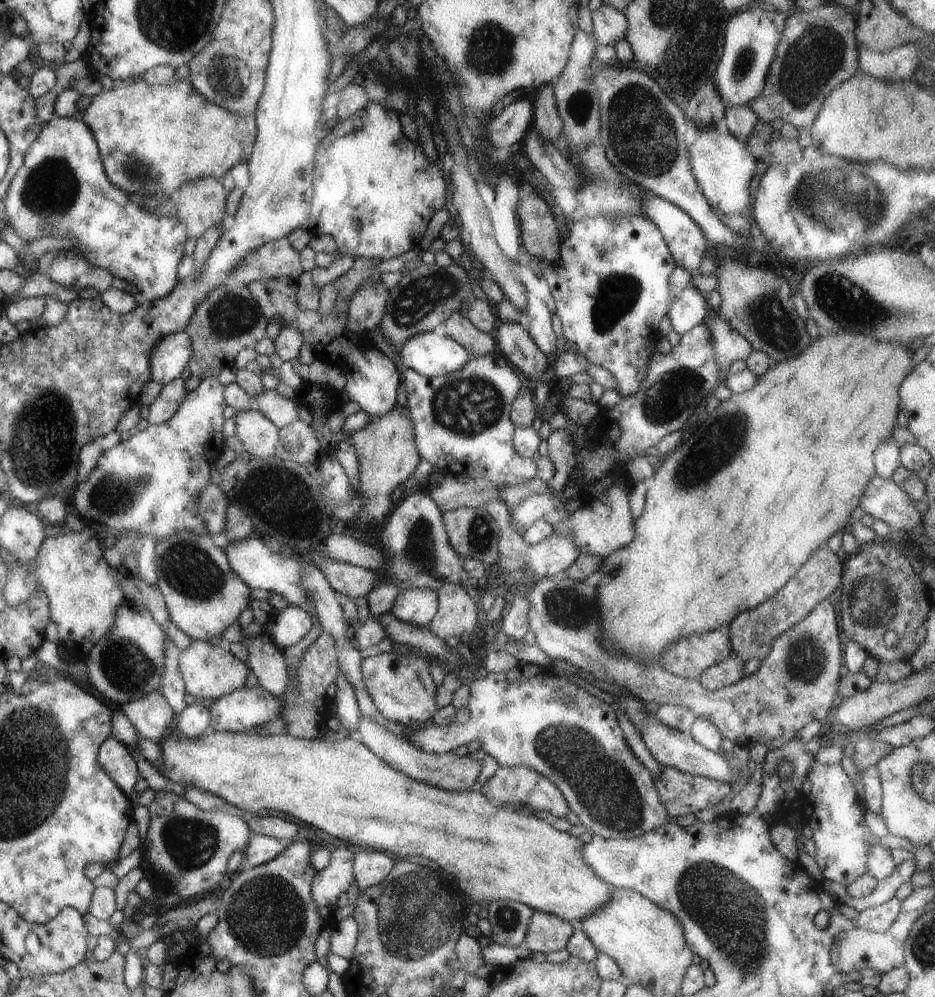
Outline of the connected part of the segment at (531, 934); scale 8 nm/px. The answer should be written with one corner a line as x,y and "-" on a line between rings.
534,911
528,921
522,944
531,953
547,955
565,948
574,930
573,922
567,922
553,914

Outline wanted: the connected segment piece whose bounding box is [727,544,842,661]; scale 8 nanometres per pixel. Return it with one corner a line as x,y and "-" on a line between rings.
825,544
819,546
805,560
805,564
801,564
795,576
791,576
791,580
785,582
785,586
779,588
773,596
761,602
759,606
749,608
747,612
741,612
735,620
731,620
731,624
727,626
731,653
739,656
743,661
749,658
763,659
777,636
799,624
819,602
835,595
840,586
841,572
842,562
839,562
837,556

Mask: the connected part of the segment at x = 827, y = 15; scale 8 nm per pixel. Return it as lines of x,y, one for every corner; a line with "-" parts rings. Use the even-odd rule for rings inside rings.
819,6
809,12
795,12
784,19
765,86
761,94
749,100
747,108
755,117
769,124
791,124
798,130
809,127
817,115
825,96
841,82
851,78
857,70
853,16
837,6

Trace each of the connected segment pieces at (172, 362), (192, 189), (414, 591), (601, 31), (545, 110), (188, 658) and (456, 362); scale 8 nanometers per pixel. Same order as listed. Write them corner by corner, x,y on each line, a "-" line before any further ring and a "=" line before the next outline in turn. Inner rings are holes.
179,330
177,334
163,336
151,350
149,356
149,378
151,381
165,385
180,376
191,356
189,334
=
203,176
196,180
191,180
187,184
181,184
173,194
171,199
178,206
177,218
185,226
185,232
189,238
199,238
208,228
214,227
221,223
223,214
225,214
225,190
215,178
=
407,586
393,600
390,614
406,624
426,628
429,620
435,615
436,607
437,596
435,588
=
601,4
591,12
593,36
598,45
614,47
619,40
625,37
626,19
621,11
609,4
=
553,82
543,84
533,92
533,128
547,142
553,142
562,130
561,120
557,116
552,94
=
191,641
189,646
181,649
177,662
177,670
181,674
185,693
199,698
216,700
223,694
242,688
249,674
249,666
237,660
231,652
222,650
209,641
=
432,331
415,334
405,340
399,354
404,369
431,378
451,374
473,358
451,338
439,337

